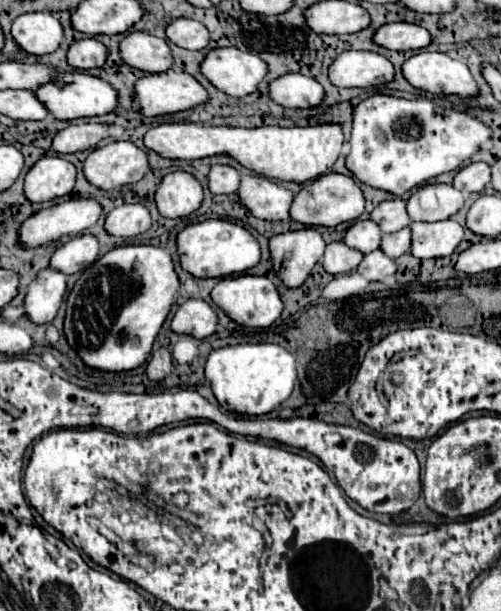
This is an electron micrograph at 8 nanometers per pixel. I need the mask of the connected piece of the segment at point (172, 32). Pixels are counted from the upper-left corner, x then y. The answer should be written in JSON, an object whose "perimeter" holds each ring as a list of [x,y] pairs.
{"perimeter":[[[174,19],[168,25],[166,35],[172,43],[190,51],[202,51],[210,43],[210,31],[194,19]]]}

